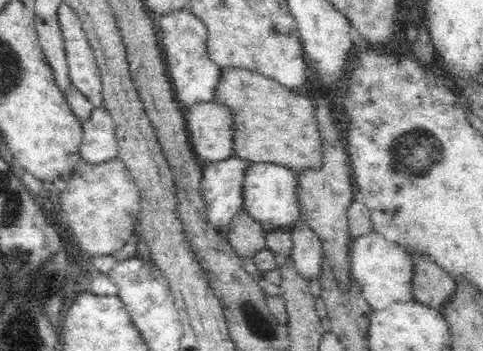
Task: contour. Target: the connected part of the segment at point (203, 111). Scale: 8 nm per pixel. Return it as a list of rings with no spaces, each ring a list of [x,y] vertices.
[[[199,103],[185,111],[185,133],[195,161],[201,165],[233,157],[231,113],[227,107]]]

